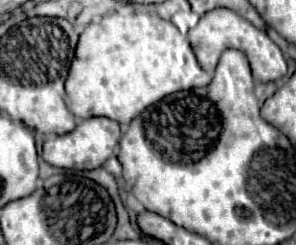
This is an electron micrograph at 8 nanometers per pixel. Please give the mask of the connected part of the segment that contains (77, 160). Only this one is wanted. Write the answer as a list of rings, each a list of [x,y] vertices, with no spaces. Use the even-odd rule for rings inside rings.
[[[89,117],[81,121],[73,131],[65,135],[57,135],[53,139],[47,139],[43,143],[43,159],[55,167],[63,169],[75,169],[75,171],[85,171],[85,169],[97,169],[101,167],[115,151],[117,143],[121,137],[119,123],[107,117]]]

